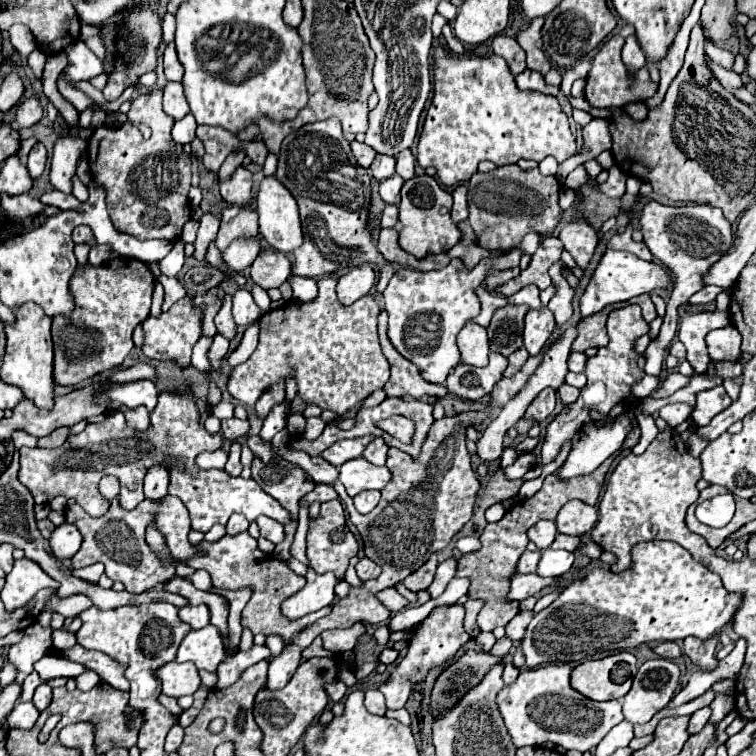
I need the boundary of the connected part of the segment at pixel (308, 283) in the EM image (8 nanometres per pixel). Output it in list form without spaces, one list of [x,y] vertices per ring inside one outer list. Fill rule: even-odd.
[[[294,277],[292,279],[293,299],[296,301],[314,301],[318,297],[318,285],[316,279],[304,279]]]

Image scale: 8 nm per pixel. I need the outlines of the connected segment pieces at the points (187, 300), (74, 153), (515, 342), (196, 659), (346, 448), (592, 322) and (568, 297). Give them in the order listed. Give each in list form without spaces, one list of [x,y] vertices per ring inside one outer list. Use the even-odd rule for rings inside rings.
[[[192,295],[182,297],[180,301],[176,301],[166,313],[162,313],[160,317],[148,317],[142,323],[144,329],[144,343],[142,343],[142,353],[148,359],[158,359],[158,361],[174,361],[180,367],[190,367],[190,355],[192,355],[192,347],[194,343],[200,339],[202,329],[202,311],[198,311],[192,303]]]
[[[64,133],[54,143],[50,181],[58,191],[72,191],[72,175],[76,173],[76,163],[80,153],[86,149],[86,139]]]
[[[504,305],[496,309],[490,325],[488,325],[488,339],[490,339],[490,351],[500,353],[508,357],[512,351],[518,351],[522,343],[522,327],[524,327],[524,315],[530,307],[526,305]]]
[[[208,625],[206,629],[190,631],[184,641],[178,647],[176,661],[192,661],[198,669],[216,671],[218,663],[226,657],[224,653],[224,641],[222,635],[214,625]]]
[[[370,435],[358,437],[358,439],[340,439],[338,443],[330,445],[326,451],[322,451],[322,457],[324,457],[330,465],[338,467],[338,465],[342,465],[342,463],[346,463],[346,461],[350,461],[350,459],[354,459],[354,457],[360,457],[362,451],[364,451],[364,447],[366,447],[370,441],[372,441]]]
[[[629,302],[615,303],[610,307],[604,307],[600,313],[586,317],[582,323],[578,323],[578,337],[574,341],[572,351],[586,351],[588,347],[604,347],[609,341],[606,330],[606,319],[612,309],[622,308]]]
[[[562,261],[550,265],[550,277],[552,277],[552,285],[556,287],[556,293],[554,293],[554,297],[550,299],[548,309],[554,313],[558,325],[562,325],[562,323],[566,323],[566,321],[570,319],[570,315],[572,315],[572,297],[574,297],[572,287],[570,287],[570,285],[566,283],[566,279],[560,275],[562,265],[564,265]]]

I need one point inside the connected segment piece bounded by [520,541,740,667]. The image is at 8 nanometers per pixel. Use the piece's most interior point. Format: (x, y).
(666, 595)

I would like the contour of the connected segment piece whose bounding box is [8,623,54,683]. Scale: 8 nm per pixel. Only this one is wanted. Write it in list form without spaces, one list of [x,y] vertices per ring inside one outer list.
[[[36,623],[34,627],[26,627],[24,637],[10,647],[8,661],[18,667],[18,683],[22,683],[24,677],[34,671],[32,665],[42,659],[52,647],[52,631],[52,627],[42,627]]]

